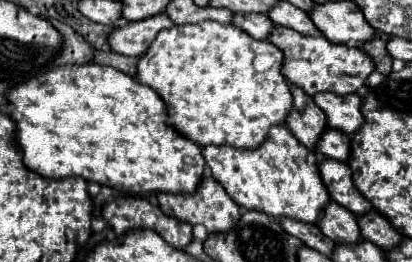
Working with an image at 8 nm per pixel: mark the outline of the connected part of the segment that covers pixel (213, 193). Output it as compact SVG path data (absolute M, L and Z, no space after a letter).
M204 174L204 178L200 180L198 188L192 194L168 194L168 192L158 192L158 206L164 214L178 218L182 222L190 222L190 224L202 224L206 226L206 230L210 234L214 232L224 232L230 230L230 226L234 226L234 222L240 218L240 210L238 204L226 194L226 190L210 176Z

